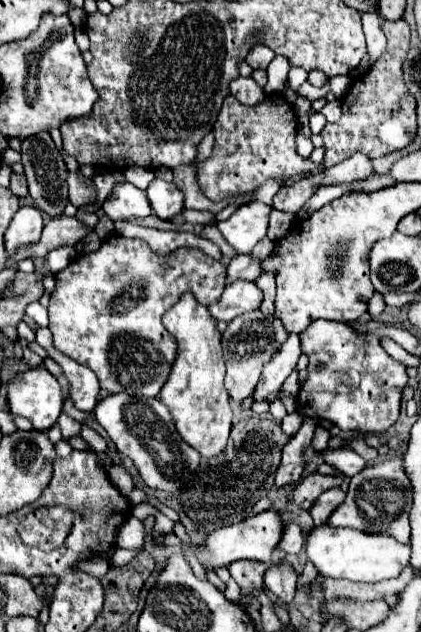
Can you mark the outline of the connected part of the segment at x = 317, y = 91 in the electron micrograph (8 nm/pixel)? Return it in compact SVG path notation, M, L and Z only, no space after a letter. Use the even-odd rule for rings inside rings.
M305 82L300 86L296 91L297 95L304 96L308 98L311 102L326 97L327 93L330 91L329 85L325 84L324 86L317 88ZM326 89L326 91L324 91Z

